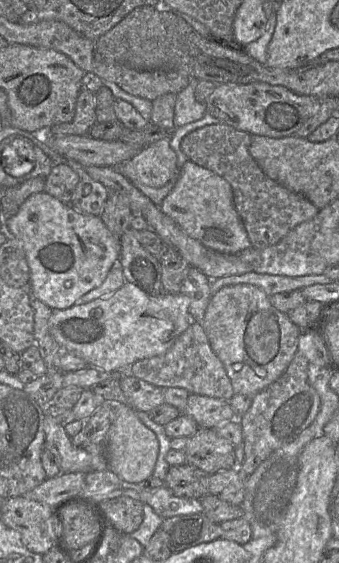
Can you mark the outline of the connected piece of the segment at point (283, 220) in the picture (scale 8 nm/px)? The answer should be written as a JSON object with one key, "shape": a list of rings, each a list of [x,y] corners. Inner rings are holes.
{"shape":[[[217,123],[206,125],[186,135],[182,139],[181,149],[189,160],[217,173],[231,185],[233,204],[245,226],[251,245],[263,249],[277,244],[298,224],[315,217],[320,209],[303,195],[292,192],[270,179],[249,153],[250,140],[251,134],[225,123]]]}

